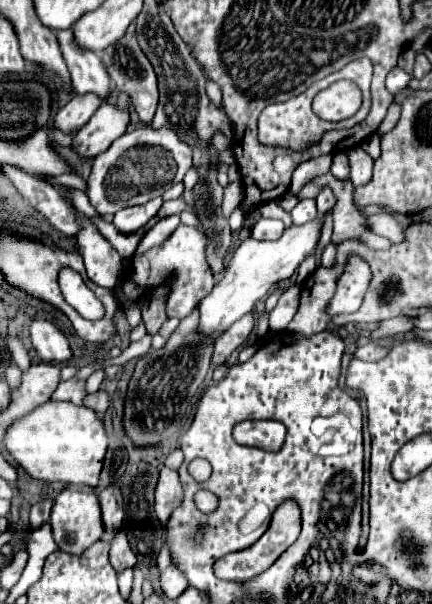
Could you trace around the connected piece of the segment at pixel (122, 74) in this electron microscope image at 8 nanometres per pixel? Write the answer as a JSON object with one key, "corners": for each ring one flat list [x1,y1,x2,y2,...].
{"corners":[[129,26,127,28,127,34,113,46,105,48,103,54,101,54,101,60,115,84,117,90,123,90,125,94,129,94,141,122,145,124,151,124,153,120,153,114,155,114,155,108,157,108,157,98,159,98,159,92,157,92,157,78,155,78,155,72,149,64,149,60,145,58,145,54,141,52,139,44,137,44,137,38,135,38,135,26]]}

